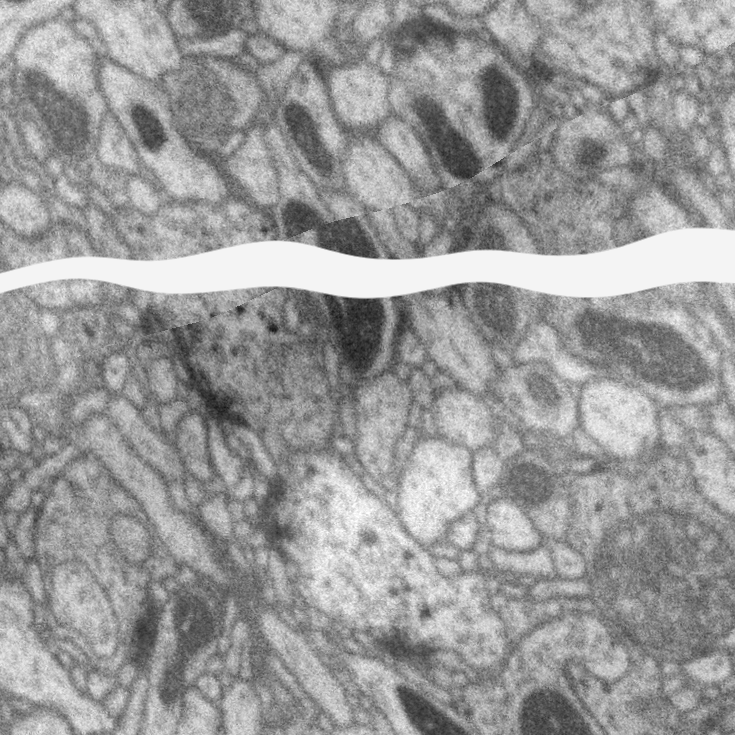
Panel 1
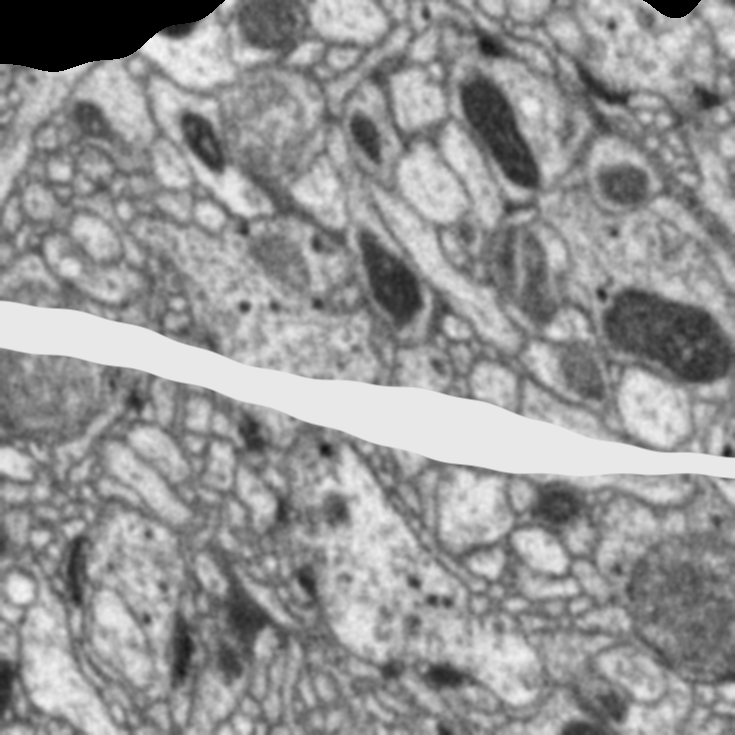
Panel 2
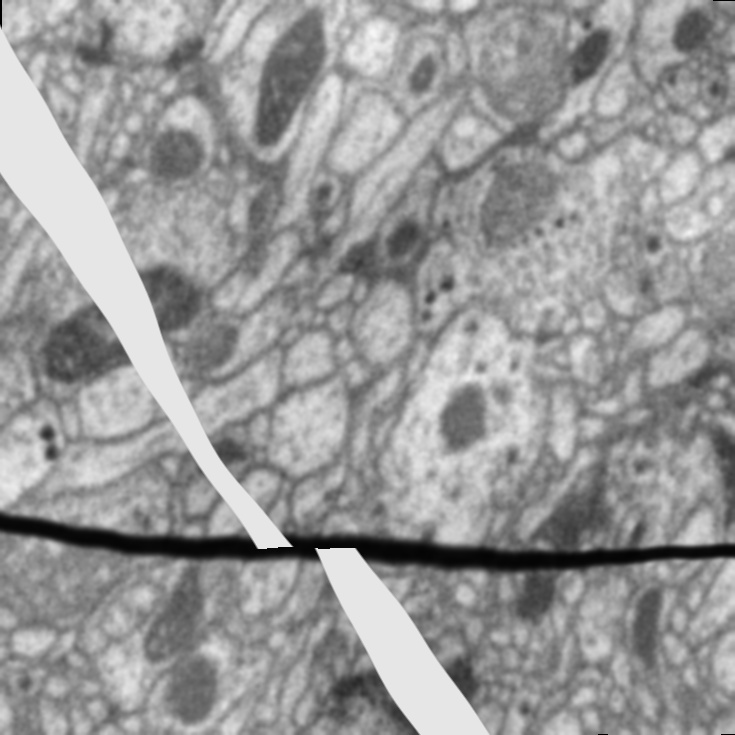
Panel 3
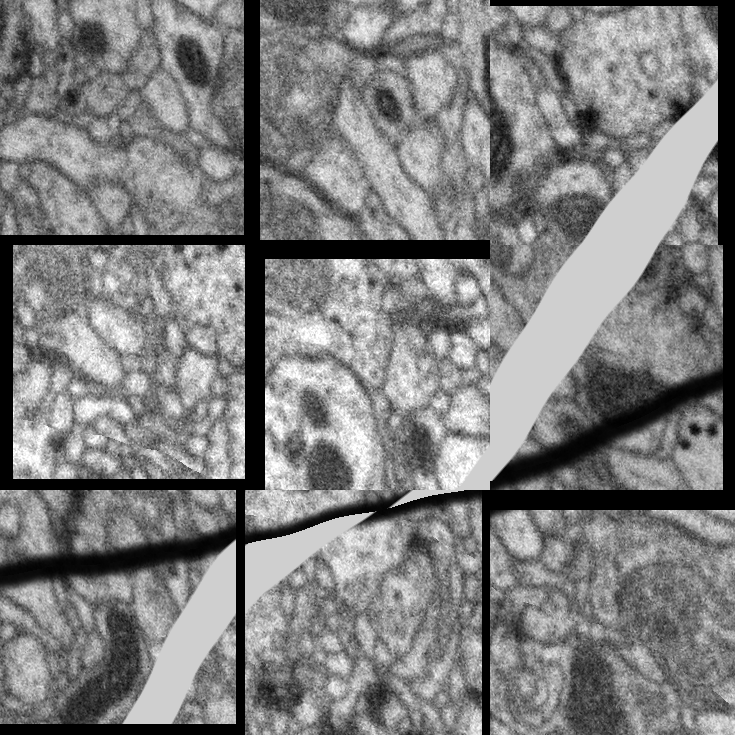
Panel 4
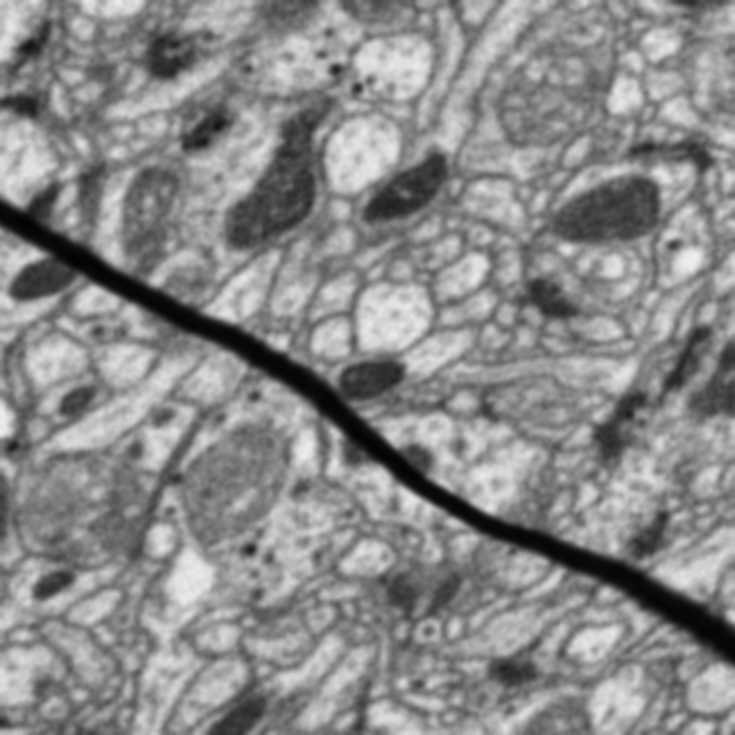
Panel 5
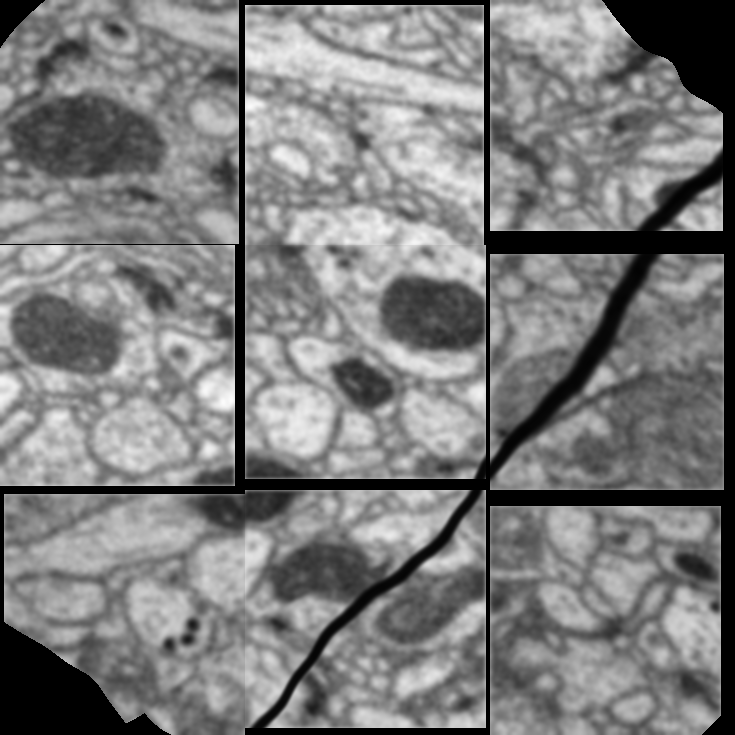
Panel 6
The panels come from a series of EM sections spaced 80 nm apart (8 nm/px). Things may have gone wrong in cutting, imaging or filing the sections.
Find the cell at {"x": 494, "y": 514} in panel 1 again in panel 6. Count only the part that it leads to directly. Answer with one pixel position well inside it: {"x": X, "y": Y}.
{"x": 223, "y": 389}

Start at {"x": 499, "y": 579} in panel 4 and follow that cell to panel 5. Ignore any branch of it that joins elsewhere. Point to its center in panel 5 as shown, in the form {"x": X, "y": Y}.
{"x": 478, "y": 308}

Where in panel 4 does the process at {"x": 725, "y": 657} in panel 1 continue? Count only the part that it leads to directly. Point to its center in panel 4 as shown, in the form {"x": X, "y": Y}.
{"x": 720, "y": 728}

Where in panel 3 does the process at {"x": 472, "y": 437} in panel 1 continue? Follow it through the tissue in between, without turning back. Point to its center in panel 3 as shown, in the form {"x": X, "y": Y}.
{"x": 308, "y": 359}

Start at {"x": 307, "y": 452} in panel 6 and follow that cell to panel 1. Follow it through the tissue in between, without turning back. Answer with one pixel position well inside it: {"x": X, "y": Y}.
{"x": 437, "y": 490}

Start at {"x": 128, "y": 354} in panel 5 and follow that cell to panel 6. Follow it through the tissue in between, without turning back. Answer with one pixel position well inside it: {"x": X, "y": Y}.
{"x": 571, "y": 528}

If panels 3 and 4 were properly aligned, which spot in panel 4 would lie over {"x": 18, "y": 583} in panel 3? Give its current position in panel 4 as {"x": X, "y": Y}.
{"x": 720, "y": 663}

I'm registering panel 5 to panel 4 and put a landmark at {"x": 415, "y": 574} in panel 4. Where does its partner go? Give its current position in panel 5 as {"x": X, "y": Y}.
{"x": 520, "y": 391}

